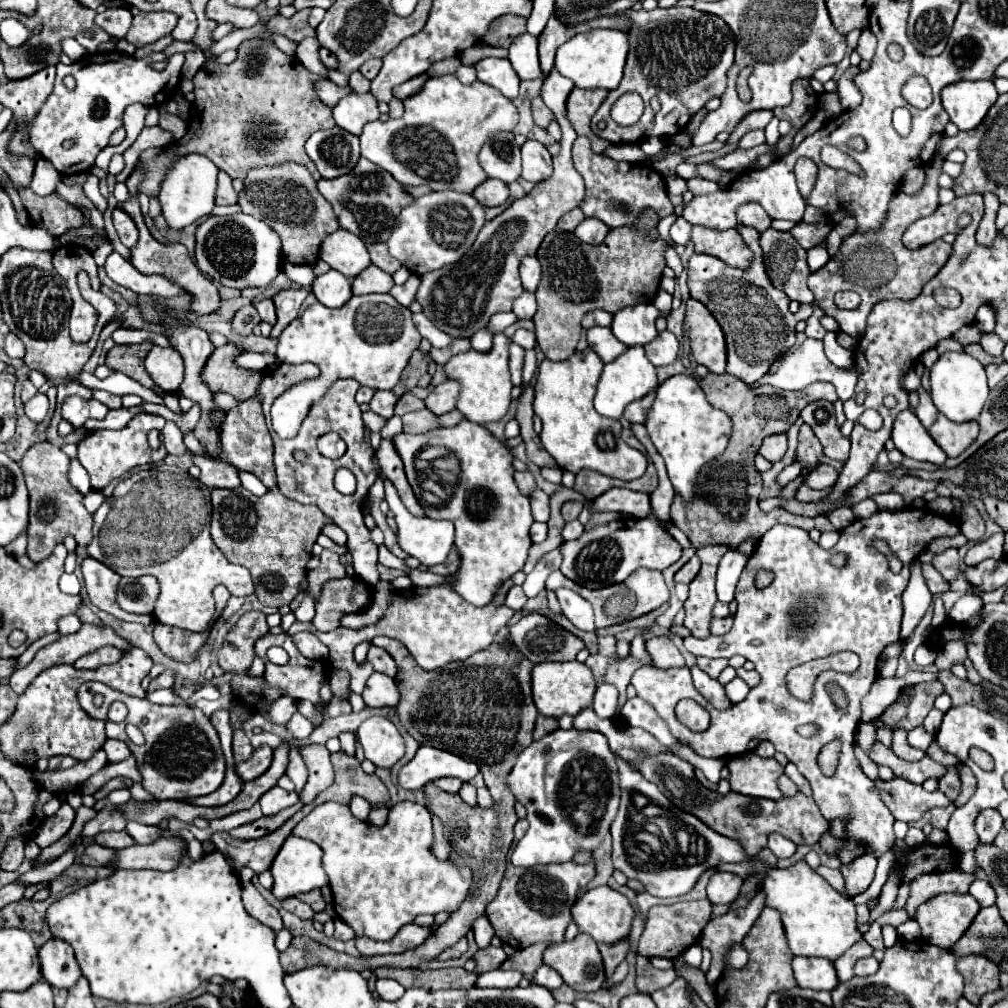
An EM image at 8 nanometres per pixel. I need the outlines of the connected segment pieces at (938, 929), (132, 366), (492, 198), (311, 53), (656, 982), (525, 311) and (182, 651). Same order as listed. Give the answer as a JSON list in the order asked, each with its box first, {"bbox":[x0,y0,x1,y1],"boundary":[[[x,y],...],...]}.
[{"bbox":[916,893,980,949],"boundary":[[[942,893],[918,907],[916,921],[922,929],[922,939],[942,949],[950,949],[970,927],[978,911],[980,905],[970,893]]]},{"bbox":[106,341,156,389],"boundary":[[[142,341],[136,345],[114,345],[106,355],[106,365],[116,371],[126,373],[140,385],[154,389],[156,383],[150,379],[148,371],[144,369],[144,357],[148,355],[148,351],[152,347],[154,347],[154,343],[150,343],[150,341]]]},{"bbox":[472,179,510,207],"boundary":[[[486,179],[484,183],[480,183],[474,191],[472,191],[474,199],[478,199],[478,203],[482,203],[484,207],[496,207],[508,201],[510,191],[508,185],[498,181],[498,179]]]},{"bbox":[298,37,328,77],"boundary":[[[308,37],[308,39],[302,39],[298,43],[298,61],[312,73],[316,75],[322,75],[322,77],[328,77],[328,67],[324,67],[318,59],[318,41],[314,37]]]},{"bbox":[636,955,676,993],"boundary":[[[642,955],[636,957],[636,987],[642,991],[642,993],[654,993],[666,985],[670,985],[674,979],[676,979],[676,973],[674,969],[668,969],[668,971],[660,971],[656,967],[650,965],[650,961]]]},{"bbox":[514,293,536,321],"boundary":[[[522,293],[516,301],[514,301],[514,315],[518,317],[518,321],[524,321],[524,319],[532,319],[534,313],[536,313],[536,297],[532,293]]]},{"bbox":[154,623,208,663],"boundary":[[[156,623],[154,641],[166,657],[180,663],[192,663],[198,657],[200,647],[208,641],[208,633],[192,633],[180,627]]]}]

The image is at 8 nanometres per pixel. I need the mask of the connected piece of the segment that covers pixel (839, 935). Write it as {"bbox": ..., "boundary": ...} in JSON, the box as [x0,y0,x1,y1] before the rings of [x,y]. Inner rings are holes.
{"bbox":[764,859,862,961],"boundary":[[[804,859],[796,861],[788,869],[770,871],[764,881],[764,891],[766,905],[782,913],[784,931],[788,937],[790,951],[794,955],[826,957],[830,961],[836,961],[862,937],[856,925],[854,901],[844,899],[824,877],[820,877],[812,867],[808,867]]]}

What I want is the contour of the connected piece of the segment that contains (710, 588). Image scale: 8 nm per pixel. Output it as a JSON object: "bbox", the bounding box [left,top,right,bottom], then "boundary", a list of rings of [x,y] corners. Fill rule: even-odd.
{"bbox":[684,547,730,637],"boundary":[[[702,547],[696,555],[702,561],[702,569],[696,579],[690,583],[690,597],[686,599],[686,621],[684,627],[690,629],[694,637],[708,637],[710,635],[710,621],[712,621],[712,607],[718,601],[714,583],[716,583],[716,567],[720,557],[730,547]]]}

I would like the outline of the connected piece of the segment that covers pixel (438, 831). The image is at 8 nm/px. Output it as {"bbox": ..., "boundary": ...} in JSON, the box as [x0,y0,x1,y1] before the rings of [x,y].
{"bbox":[432,815,452,859],"boundary":[[[432,815],[432,823],[434,823],[434,855],[438,859],[448,859],[452,853],[452,843],[444,837],[444,823],[438,821],[436,815]]]}

